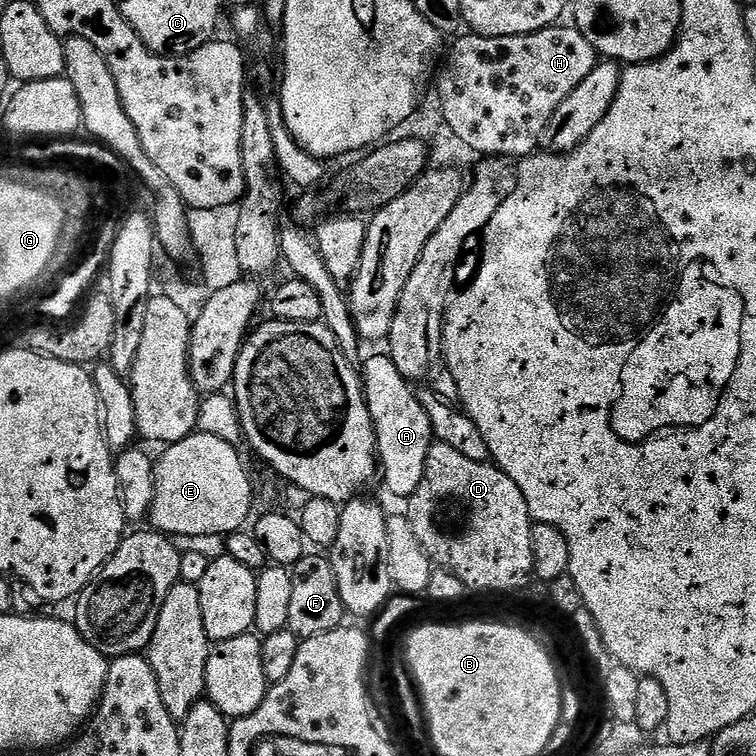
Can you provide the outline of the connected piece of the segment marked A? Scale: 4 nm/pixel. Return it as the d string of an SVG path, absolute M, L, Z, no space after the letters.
M391 355L372 356L362 367L364 400L376 428L378 468L392 496L407 501L418 490L426 470L426 458L434 443L432 423L422 406L417 389L394 366Z

